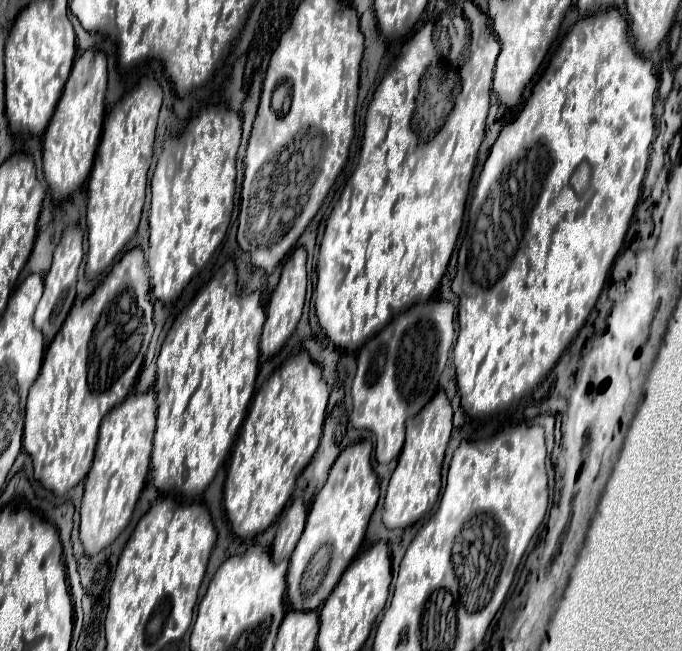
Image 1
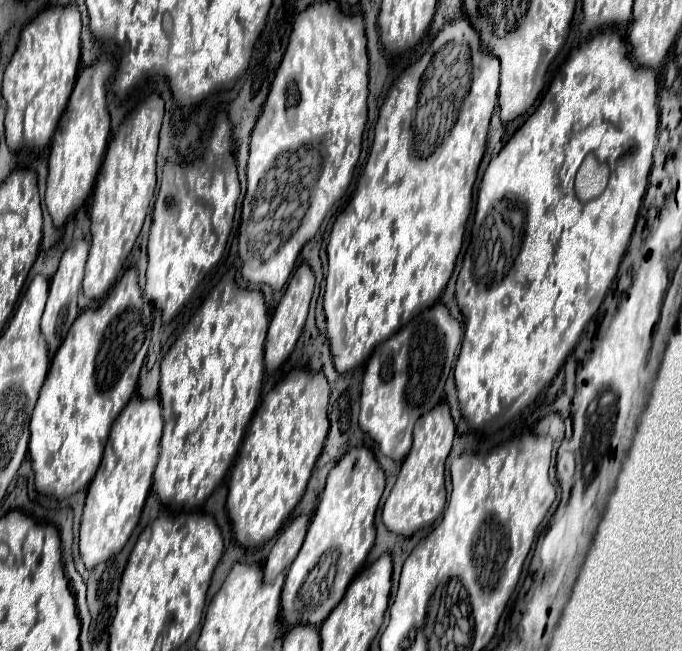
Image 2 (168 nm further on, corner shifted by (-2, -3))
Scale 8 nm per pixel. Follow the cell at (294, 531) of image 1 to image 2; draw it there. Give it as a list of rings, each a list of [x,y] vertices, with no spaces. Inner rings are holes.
[[[299,514],[283,528],[283,532],[279,534],[277,542],[273,544],[273,548],[271,548],[269,556],[267,556],[265,582],[273,582],[279,572],[283,572],[285,568],[291,566],[291,562],[295,560],[303,540],[305,540],[305,534],[307,534],[307,528],[309,528],[309,520],[311,520],[309,516]]]

